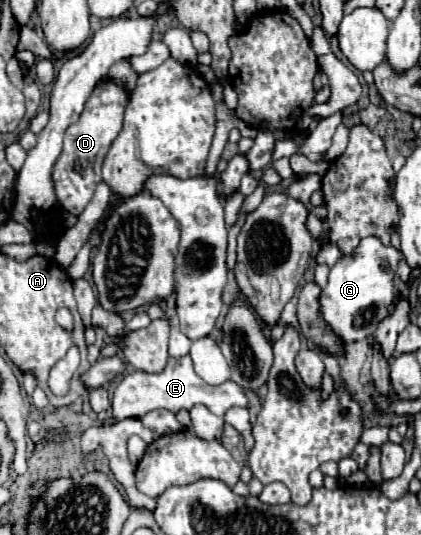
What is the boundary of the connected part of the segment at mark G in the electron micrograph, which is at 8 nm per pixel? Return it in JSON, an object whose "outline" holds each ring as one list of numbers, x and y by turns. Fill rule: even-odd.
{"outline":[[365,237,359,243,359,255,345,255,331,267,329,283,319,297,319,313,343,343,355,343,373,335,377,325,389,315,395,301,393,277,401,257,393,247,381,245,377,237],[383,259,387,261,387,269,381,269]]}

